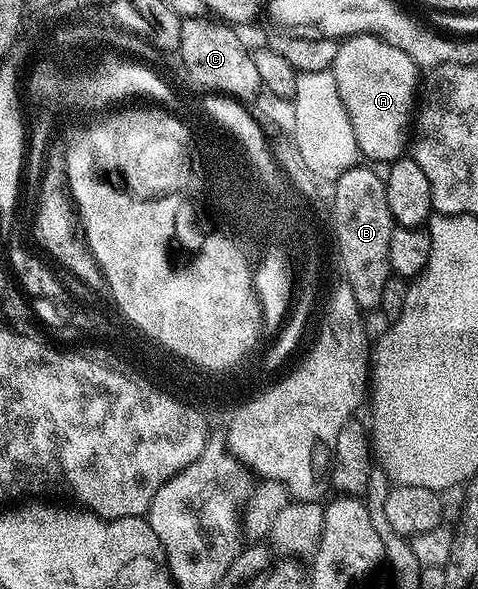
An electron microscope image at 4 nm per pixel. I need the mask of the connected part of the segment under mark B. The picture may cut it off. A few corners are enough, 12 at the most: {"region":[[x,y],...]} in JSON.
{"region":[[366,164],[333,183],[345,283],[378,310],[396,224],[385,180]]}

